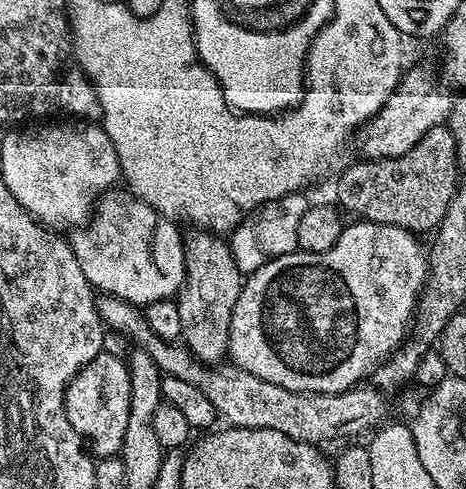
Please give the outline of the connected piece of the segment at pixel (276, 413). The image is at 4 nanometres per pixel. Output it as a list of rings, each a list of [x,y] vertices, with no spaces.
[[[109,295],[101,296],[98,304],[105,326],[111,332],[113,329],[114,334],[121,337],[140,339],[140,343],[156,360],[161,374],[182,379],[182,383],[194,383],[194,387],[198,387],[214,403],[219,416],[228,420],[225,422],[229,426],[282,431],[282,435],[290,435],[290,439],[320,447],[323,441],[336,441],[339,437],[359,438],[356,437],[359,433],[367,434],[375,430],[388,413],[389,398],[375,387],[357,387],[347,389],[345,393],[295,393],[286,391],[286,387],[266,383],[266,379],[258,379],[258,375],[250,375],[250,371],[242,371],[231,363],[209,367],[193,356],[183,344],[165,341],[152,328],[141,306]]]

